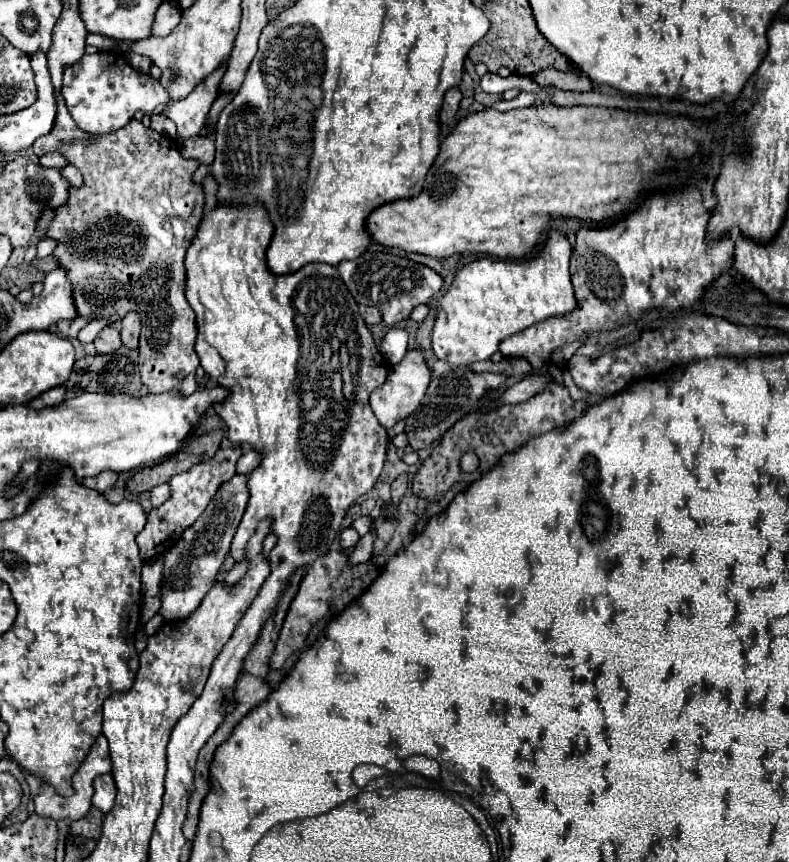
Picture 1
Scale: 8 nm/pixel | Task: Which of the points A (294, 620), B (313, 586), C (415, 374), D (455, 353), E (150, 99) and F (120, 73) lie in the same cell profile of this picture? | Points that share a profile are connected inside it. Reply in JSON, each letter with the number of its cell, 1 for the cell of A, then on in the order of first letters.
{"A":1,"B":1,"C":2,"D":3,"E":4,"F":4}

